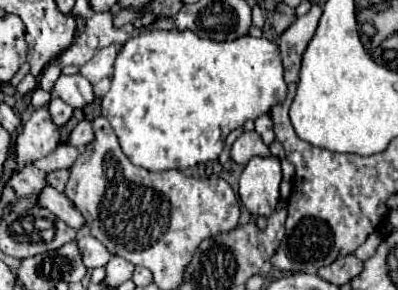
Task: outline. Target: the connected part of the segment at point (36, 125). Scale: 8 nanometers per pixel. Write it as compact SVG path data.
M47 107L35 109L25 121L17 137L17 165L35 163L37 159L49 155L61 143L59 127L51 121Z

